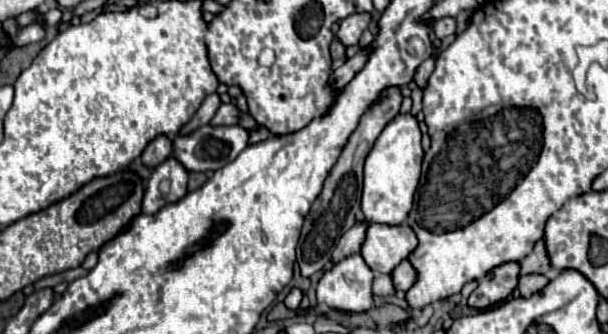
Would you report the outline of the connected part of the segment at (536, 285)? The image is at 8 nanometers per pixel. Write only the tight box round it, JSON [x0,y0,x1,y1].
[519,274,549,298]

